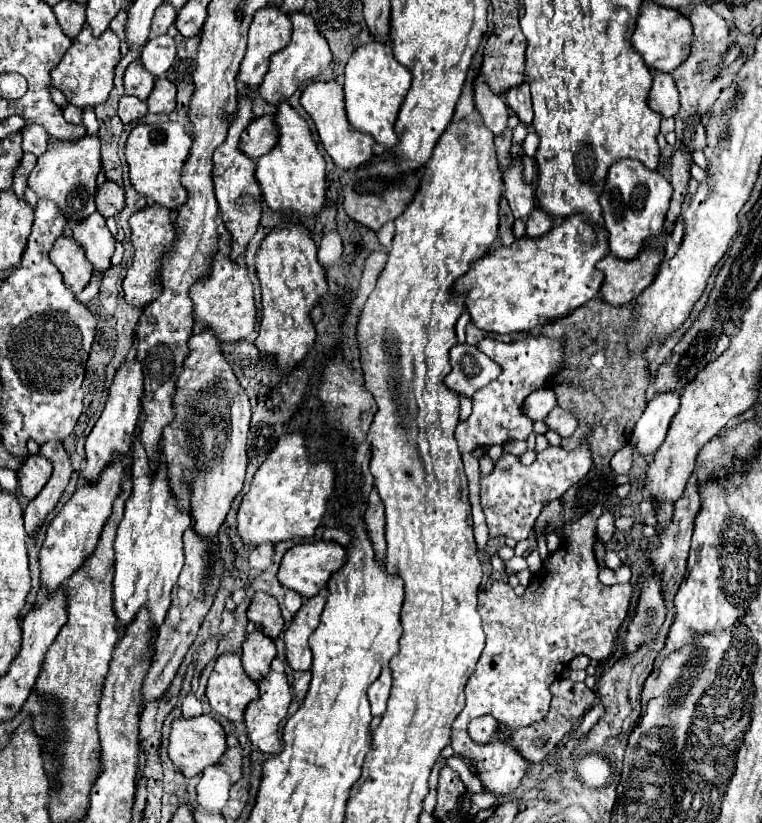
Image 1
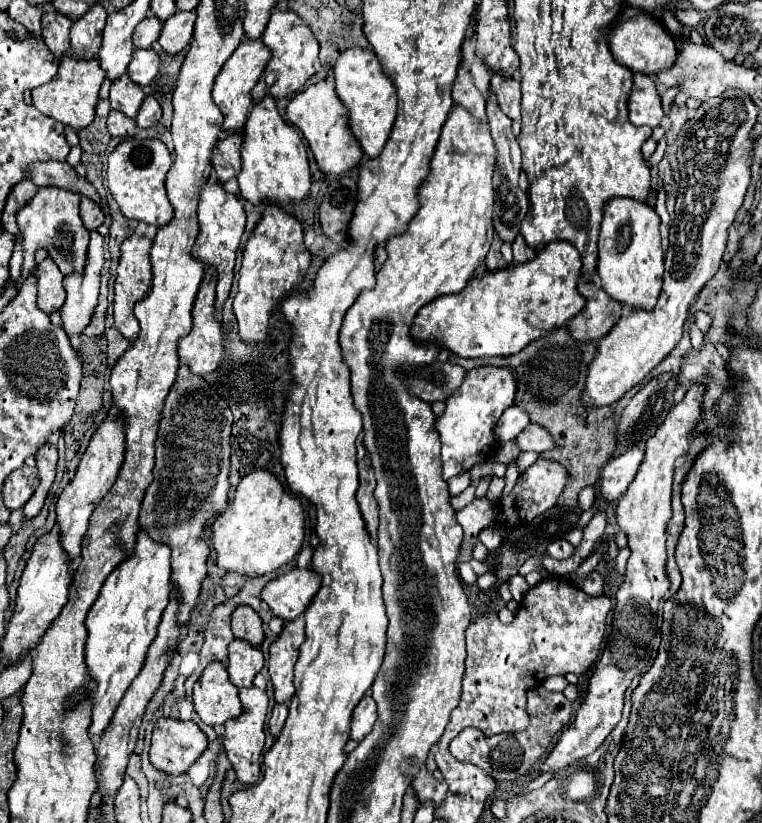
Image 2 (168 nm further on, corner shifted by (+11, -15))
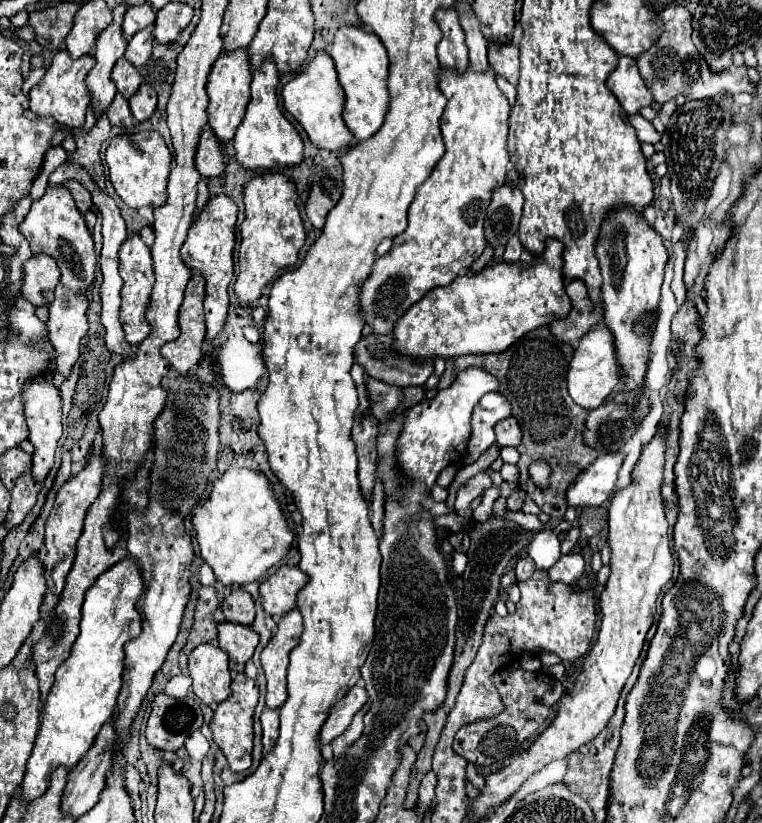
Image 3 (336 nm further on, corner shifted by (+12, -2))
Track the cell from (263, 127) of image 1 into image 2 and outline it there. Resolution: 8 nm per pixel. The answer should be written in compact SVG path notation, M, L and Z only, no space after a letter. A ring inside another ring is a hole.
M230 133L218 143L218 149L212 155L212 165L214 165L214 177L220 183L238 177L242 167L242 159L240 159L242 141L244 141L242 133Z

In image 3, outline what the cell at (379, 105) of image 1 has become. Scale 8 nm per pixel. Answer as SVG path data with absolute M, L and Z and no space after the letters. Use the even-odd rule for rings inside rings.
M343 26L335 32L333 44L329 48L331 58L339 74L339 84L345 90L343 118L357 142L373 136L385 120L389 108L389 90L387 90L387 50L381 40L359 26Z

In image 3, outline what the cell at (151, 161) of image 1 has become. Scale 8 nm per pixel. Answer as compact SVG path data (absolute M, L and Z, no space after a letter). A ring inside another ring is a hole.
M133 132L115 136L107 146L105 160L111 184L129 208L159 208L167 202L167 178L173 156L159 132Z

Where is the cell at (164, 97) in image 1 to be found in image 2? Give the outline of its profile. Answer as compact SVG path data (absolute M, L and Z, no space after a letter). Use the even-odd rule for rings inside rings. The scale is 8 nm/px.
M146 97L142 101L142 107L138 111L138 117L136 117L136 123L140 129L144 127L154 127L162 117L162 109L158 105L158 101L154 97Z

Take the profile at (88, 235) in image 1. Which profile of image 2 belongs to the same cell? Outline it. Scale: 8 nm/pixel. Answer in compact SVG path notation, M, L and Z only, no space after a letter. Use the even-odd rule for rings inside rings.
M98 231L90 233L88 245L88 263L80 275L72 273L64 279L64 289L68 293L64 307L60 309L64 331L68 335L82 333L90 323L92 311L98 303L98 289L104 265L104 237Z

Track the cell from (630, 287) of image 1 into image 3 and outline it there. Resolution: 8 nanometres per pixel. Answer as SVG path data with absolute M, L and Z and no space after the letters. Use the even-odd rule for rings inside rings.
M573 280L567 284L567 296L571 298L571 312L551 324L551 334L565 344L577 344L593 326L603 320L601 304L595 306L595 302L589 300L583 280Z

